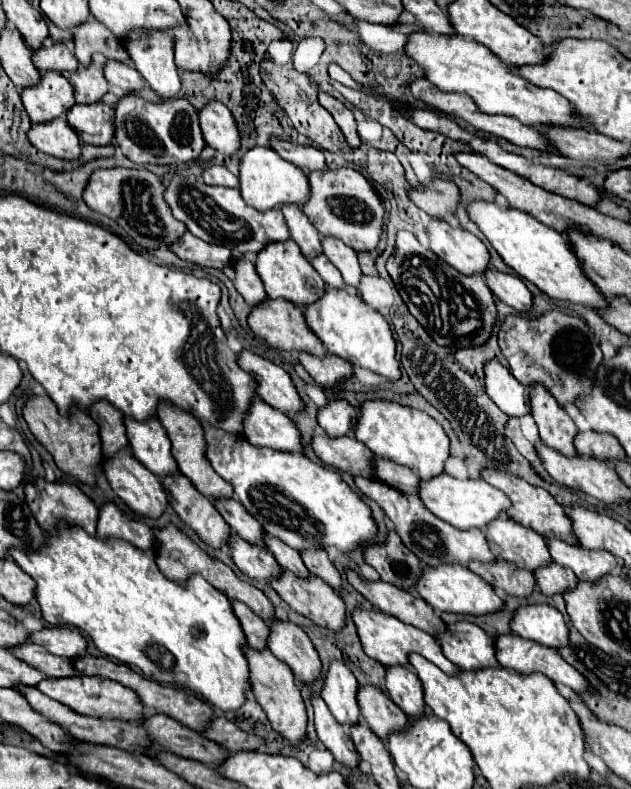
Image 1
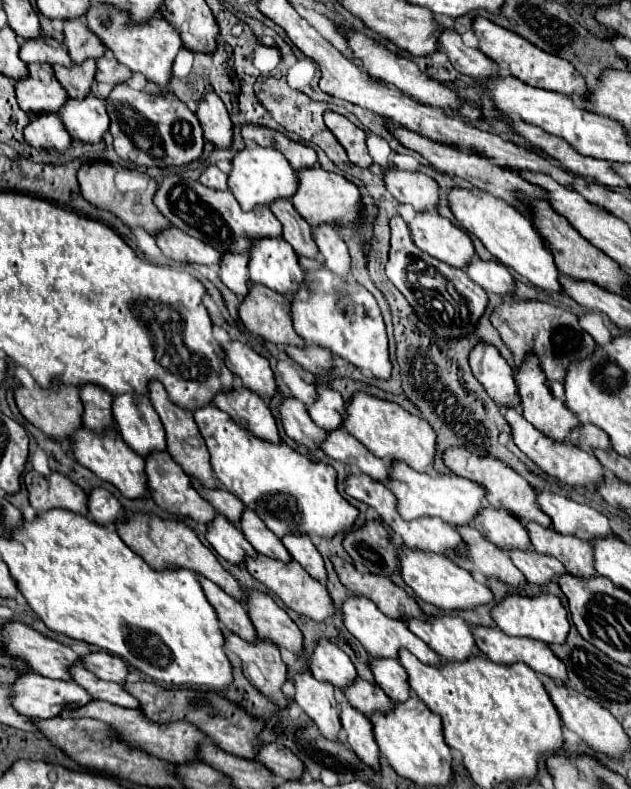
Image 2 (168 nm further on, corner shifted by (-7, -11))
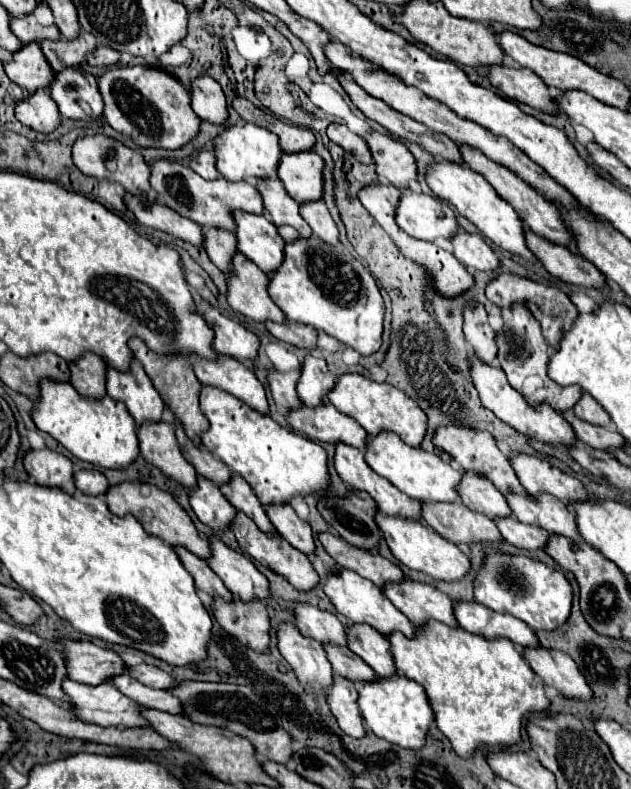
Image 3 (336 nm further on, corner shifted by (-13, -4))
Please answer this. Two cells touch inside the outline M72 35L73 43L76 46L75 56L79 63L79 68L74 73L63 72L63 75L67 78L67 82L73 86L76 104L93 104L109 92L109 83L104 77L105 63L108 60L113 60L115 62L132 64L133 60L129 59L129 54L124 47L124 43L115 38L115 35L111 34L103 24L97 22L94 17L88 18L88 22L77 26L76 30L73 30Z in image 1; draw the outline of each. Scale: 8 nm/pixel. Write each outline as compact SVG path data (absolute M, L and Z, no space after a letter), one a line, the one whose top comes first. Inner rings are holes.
M88 18L88 22L81 23L73 30L73 43L75 44L75 56L81 66L89 66L92 63L94 53L104 54L106 59L115 62L132 64L124 43L111 34L96 18Z
M94 53L89 66L81 66L76 72L63 72L67 82L72 84L76 104L93 104L109 92L108 80L104 77L104 65L108 59L104 54Z

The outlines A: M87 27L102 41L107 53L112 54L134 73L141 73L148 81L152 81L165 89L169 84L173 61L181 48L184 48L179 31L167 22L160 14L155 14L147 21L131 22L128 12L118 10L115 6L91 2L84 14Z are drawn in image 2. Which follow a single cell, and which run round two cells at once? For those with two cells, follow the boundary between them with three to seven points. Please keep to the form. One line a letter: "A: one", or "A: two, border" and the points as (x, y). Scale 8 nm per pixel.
A: one

